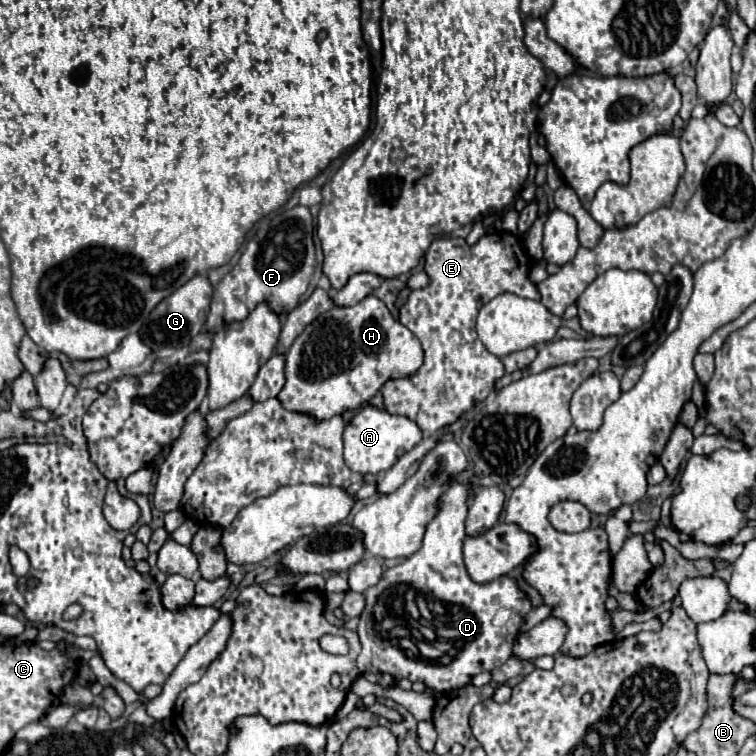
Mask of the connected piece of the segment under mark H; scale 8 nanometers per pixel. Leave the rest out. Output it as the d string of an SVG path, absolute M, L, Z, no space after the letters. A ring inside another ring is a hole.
M370 294L354 306L334 306L332 310L320 314L312 324L308 324L308 328L304 328L304 332L294 340L294 344L286 352L286 384L276 398L290 412L306 414L316 420L326 420L336 414L344 414L348 410L358 410L366 406L388 380L408 378L416 374L422 362L424 352L420 340L390 314L390 310L380 298Z

